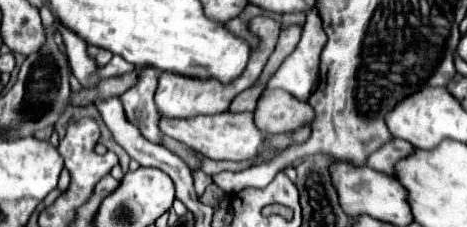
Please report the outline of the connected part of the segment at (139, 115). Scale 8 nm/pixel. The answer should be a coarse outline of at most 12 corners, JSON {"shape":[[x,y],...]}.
{"shape":[[141,71],[121,95],[127,121],[153,143],[161,141],[153,103],[159,71]]}

